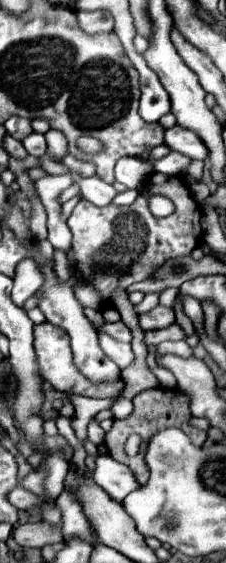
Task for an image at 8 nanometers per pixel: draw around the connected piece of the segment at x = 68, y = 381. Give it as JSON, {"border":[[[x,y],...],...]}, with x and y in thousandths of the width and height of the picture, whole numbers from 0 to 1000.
{"border":[[[212,570],[186,577],[150,577],[150,627],[159,627],[177,670],[195,670],[248,694],[310,694],[310,698],[345,698],[345,702],[381,702],[381,705],[425,705],[425,709],[504,709],[549,691],[540,673],[434,677],[434,680],[381,673],[327,645],[310,602],[292,599],[292,591],[274,591],[274,584],[257,584],[248,577],[221,577]]]}

